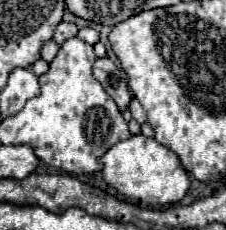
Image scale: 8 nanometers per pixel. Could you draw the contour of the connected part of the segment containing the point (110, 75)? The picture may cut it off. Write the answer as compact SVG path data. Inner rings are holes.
M107 56L105 58L97 58L95 64L93 64L93 76L103 84L105 92L109 96L113 96L117 106L121 110L125 110L129 106L129 102L131 102L131 92L129 92L125 76L121 72L123 70L117 68L117 64L113 60L109 60Z

